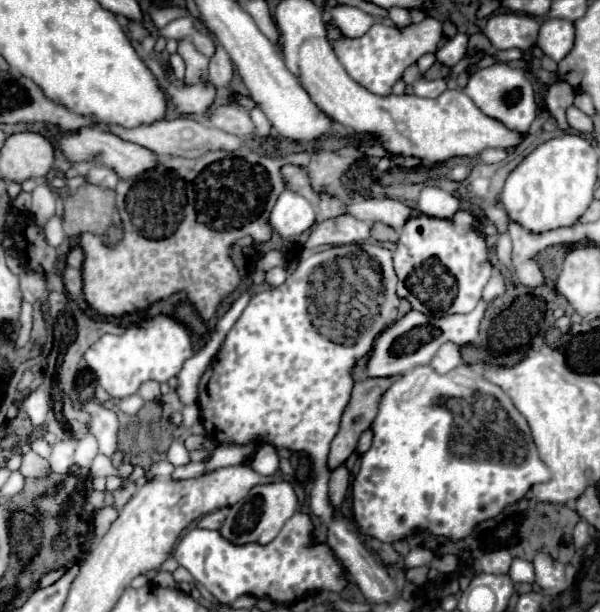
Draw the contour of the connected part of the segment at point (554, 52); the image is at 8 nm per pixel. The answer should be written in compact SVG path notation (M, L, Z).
M546 19L536 45L554 61L562 61L574 47L574 25L566 19Z

